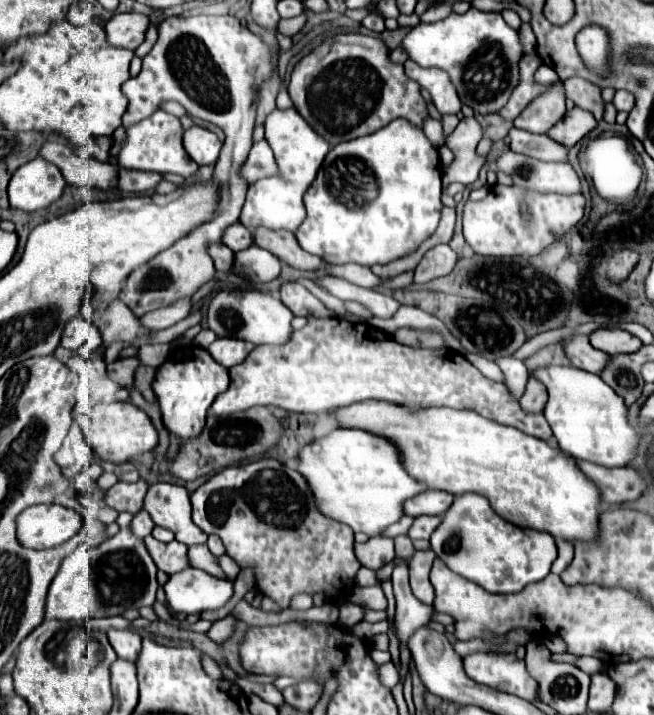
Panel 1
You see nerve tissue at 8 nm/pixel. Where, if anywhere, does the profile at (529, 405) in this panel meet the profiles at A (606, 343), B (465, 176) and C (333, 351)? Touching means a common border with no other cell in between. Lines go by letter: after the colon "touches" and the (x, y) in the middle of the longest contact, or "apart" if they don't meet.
A: apart
B: apart
C: touches (527, 411)

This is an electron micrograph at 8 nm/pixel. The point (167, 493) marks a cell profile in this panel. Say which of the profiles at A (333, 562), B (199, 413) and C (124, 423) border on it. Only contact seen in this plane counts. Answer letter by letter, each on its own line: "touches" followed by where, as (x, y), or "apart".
A: touches (193, 519)
B: apart
C: apart

